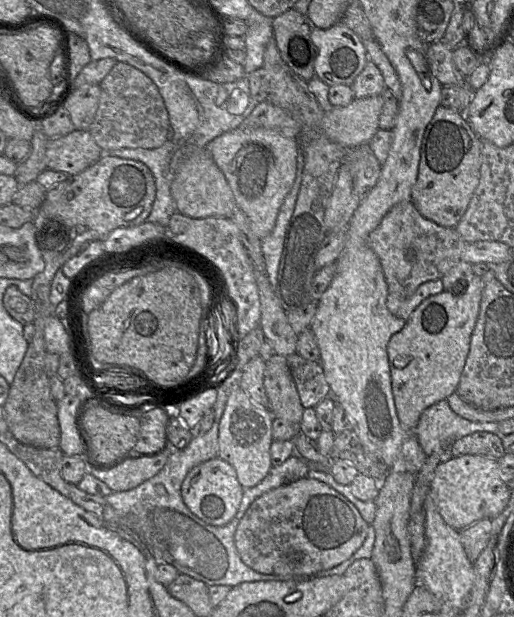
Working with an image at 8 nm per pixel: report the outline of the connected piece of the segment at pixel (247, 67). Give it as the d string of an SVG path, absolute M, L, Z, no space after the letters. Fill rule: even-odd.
M254 23L249 25L244 36L246 44L246 58L243 68L246 75L263 68L264 53L271 39L274 38L272 25Z

